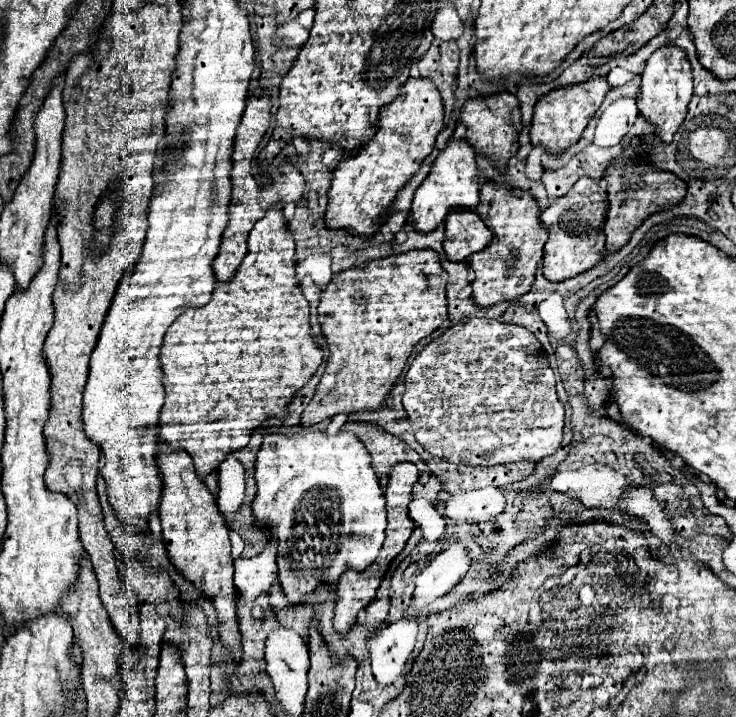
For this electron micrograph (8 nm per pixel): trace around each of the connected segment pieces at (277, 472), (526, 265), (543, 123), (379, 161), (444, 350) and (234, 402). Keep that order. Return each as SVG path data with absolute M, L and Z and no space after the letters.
M326 432L306 434L266 434L264 444L256 458L256 496L252 502L254 524L266 530L278 546L278 582L288 598L290 606L310 604L308 596L320 588L330 586L336 592L336 584L346 568L364 572L372 560L376 560L386 528L386 500L382 496L380 480L376 478L368 450L350 432L338 432L328 436Z
M484 182L480 186L480 204L476 212L492 230L494 240L488 248L472 254L468 260L476 274L472 282L472 300L478 308L512 302L532 288L534 274L542 260L542 248L548 240L548 232L540 222L540 208L526 190L508 190L504 186Z
M596 76L588 82L566 86L566 88L554 90L554 92L546 94L544 98L540 98L536 104L536 110L534 110L532 126L530 126L532 146L542 146L548 154L560 154L560 152L568 150L572 144L576 144L580 140L584 128L588 126L588 122L596 114L596 110L600 108L608 90L610 90L610 86L608 86L606 78Z
M410 78L400 96L382 108L380 128L376 136L358 150L356 156L350 156L338 164L332 178L332 188L328 192L326 208L326 228L348 230L348 234L370 238L376 234L376 228L384 224L384 216L396 198L396 192L408 184L416 174L416 168L432 152L436 136L442 130L444 106L440 92L426 78Z
M466 318L430 342L408 368L402 404L418 444L432 456L454 464L540 462L556 454L562 442L564 406L556 398L556 380L544 348L530 330L490 318Z
M272 208L252 228L252 232L248 236L248 254L242 260L242 264L240 264L238 272L234 274L234 278L230 282L216 282L216 290L212 294L212 300L206 306L202 306L202 308L186 310L168 328L166 336L164 336L164 344L162 344L162 350L160 350L160 368L164 372L162 384L164 384L164 390L166 390L166 400L164 400L162 414L160 414L160 426L166 426L166 432L160 434L160 440L170 444L172 450L184 450L186 454L190 454L190 458L194 460L194 466L196 466L196 474L204 480L210 472L218 470L218 464L222 464L230 452L236 452L236 450L242 450L242 448L248 446L252 432L260 428L258 424L262 420L272 418L272 416L286 418L288 416L290 400L314 376L314 372L318 370L320 364L322 364L322 348L318 348L314 338L310 336L310 306L308 306L308 300L302 296L300 286L296 284L294 238L292 238L292 232L288 230L288 224L286 224L284 216L282 216L282 210L280 208Z

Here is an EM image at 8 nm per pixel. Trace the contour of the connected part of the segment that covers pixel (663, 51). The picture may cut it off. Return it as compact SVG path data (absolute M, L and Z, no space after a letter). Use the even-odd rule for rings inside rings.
M664 46L656 50L648 58L646 70L642 74L638 110L652 126L656 126L654 132L660 136L662 142L672 142L676 130L684 122L690 98L692 98L692 70L686 60L686 52L676 46Z

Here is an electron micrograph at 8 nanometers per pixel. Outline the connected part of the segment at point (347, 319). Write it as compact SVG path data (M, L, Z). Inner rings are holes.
M410 250L334 276L318 306L330 356L300 426L314 426L336 414L382 408L414 346L446 320L446 280L434 250Z

